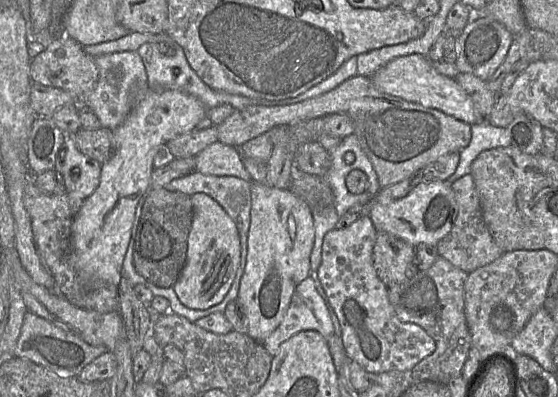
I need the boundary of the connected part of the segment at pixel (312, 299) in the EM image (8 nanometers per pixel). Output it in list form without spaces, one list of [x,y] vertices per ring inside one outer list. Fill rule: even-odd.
[[[307,277],[296,286],[283,320],[279,326],[262,342],[262,345],[267,352],[273,356],[283,342],[287,341],[293,335],[301,331],[316,331],[327,340],[334,334],[334,328],[327,308],[322,298],[316,291],[312,277]]]

